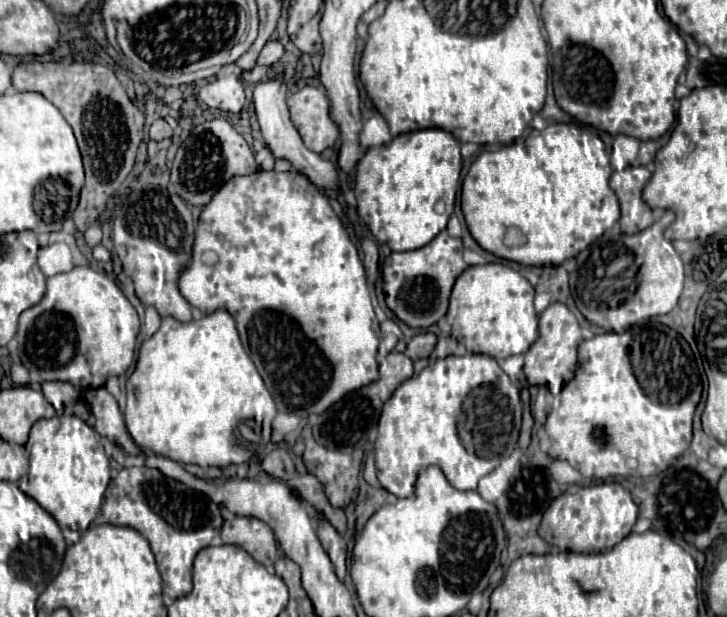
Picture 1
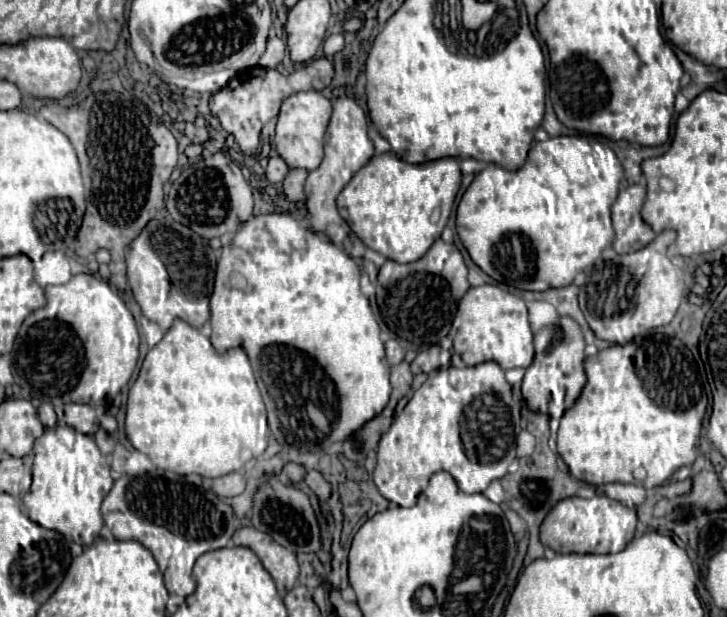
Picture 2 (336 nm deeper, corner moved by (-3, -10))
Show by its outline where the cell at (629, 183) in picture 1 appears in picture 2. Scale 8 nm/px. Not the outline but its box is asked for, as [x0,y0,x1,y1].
[612,185,656,253]

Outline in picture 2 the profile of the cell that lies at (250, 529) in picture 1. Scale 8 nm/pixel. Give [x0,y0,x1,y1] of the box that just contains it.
[232,527,298,595]

